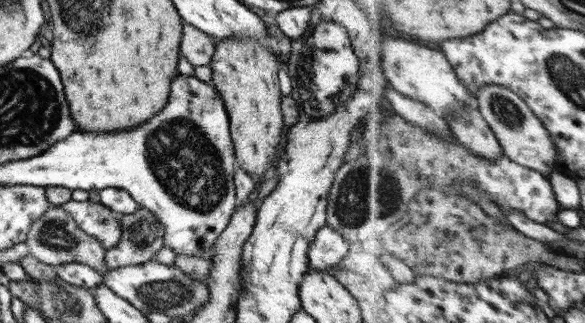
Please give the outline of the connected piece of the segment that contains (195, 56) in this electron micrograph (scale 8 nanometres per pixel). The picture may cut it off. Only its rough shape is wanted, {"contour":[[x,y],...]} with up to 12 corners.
{"contour":[[182,25],[179,51],[192,67],[208,66],[217,40]]}

